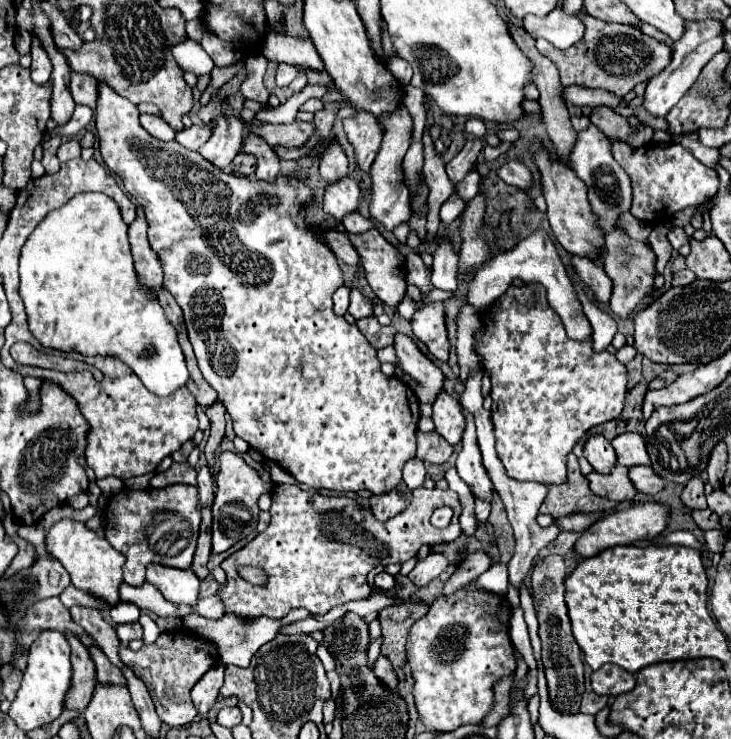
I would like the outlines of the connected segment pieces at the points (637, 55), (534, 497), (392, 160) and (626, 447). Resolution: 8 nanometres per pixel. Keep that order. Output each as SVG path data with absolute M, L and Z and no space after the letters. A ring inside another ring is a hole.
M588 13L584 15L584 25L586 25L584 39L580 39L580 43L564 51L552 47L546 39L536 39L538 51L558 65L564 87L580 85L590 89L606 89L622 97L630 93L634 85L656 77L670 63L670 55L672 55L670 47L666 43L660 43L644 35L636 27L604 23L596 17L590 17Z
M474 369L470 371L468 379L466 379L466 389L464 393L460 395L460 403L466 411L470 411L474 415L474 421L476 421L476 429L478 429L478 445L480 445L480 451L482 451L482 461L484 461L484 467L486 471L490 473L490 479L496 487L496 491L500 493L502 497L502 503L506 507L506 513L508 513L508 519L510 519L510 525L514 529L514 539L516 539L516 551L514 551L514 557L510 559L508 563L508 571L510 571L510 583L514 583L516 587L520 587L520 583L524 581L526 573L530 571L532 563L534 563L534 557L538 555L538 551L542 547L546 547L548 543L552 543L558 535L560 535L560 527L556 523L548 525L548 527L540 527L536 523L536 515L538 515L538 509L540 509L540 503L544 501L546 493L548 493L548 487L544 485L538 485L538 483L516 483L514 479L508 479L508 475L504 475L504 465L500 463L500 459L496 457L496 451L494 451L494 427L492 427L492 419L490 419L490 411L486 411L482 407L482 393L480 393L480 381L482 381L482 371Z
M404 105L400 109L392 111L392 115L380 117L380 123L386 127L382 147L376 155L376 161L372 165L372 197L370 197L370 215L374 221L382 223L388 231L394 231L400 223L408 223L412 217L410 209L410 193L404 185L404 173L402 173L402 159L410 147L410 135L412 135L412 119Z
M622 433L612 441L612 447L616 449L618 463L628 469L636 465L650 465L646 443L640 433Z

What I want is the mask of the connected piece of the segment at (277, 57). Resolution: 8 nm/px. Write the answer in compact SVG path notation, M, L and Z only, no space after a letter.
M268 33L262 45L262 53L270 61L284 61L298 69L298 77L290 83L292 93L298 93L308 85L306 71L324 71L324 63L310 39L294 39Z

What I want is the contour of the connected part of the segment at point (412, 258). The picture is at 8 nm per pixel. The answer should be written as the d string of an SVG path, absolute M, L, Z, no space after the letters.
M416 251L408 253L408 257L406 257L406 267L408 267L408 283L418 285L422 293L426 293L426 291L432 289L430 269L424 265L422 257L420 257Z

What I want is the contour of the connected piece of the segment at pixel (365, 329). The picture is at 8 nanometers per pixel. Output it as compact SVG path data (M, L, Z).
M372 315L372 317L366 317L366 319L360 319L360 321L358 321L358 327L360 327L360 331L368 337L368 341L372 343L374 349L384 349L384 347L388 347L388 345L394 343L396 329L394 329L392 325L382 327L382 325L376 321L374 315Z

